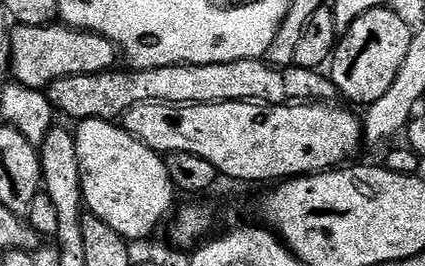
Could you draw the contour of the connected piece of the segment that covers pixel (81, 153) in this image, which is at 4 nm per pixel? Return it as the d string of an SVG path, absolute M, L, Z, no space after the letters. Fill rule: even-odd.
M84 119L76 127L79 128L74 128L73 134L77 145L77 161L81 169L81 189L86 210L105 221L105 225L109 225L109 229L117 232L122 239L134 241L149 238L162 225L163 218L165 223L176 206L177 192L169 181L169 169L164 156L146 147L141 140L134 139L122 125L109 119Z

